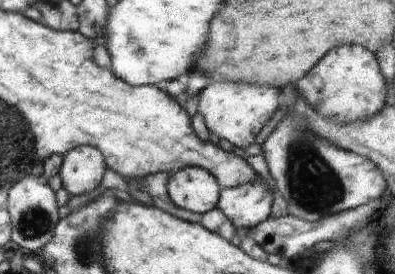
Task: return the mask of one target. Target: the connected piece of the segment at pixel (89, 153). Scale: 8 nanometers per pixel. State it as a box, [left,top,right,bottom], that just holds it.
[59,146,106,196]

